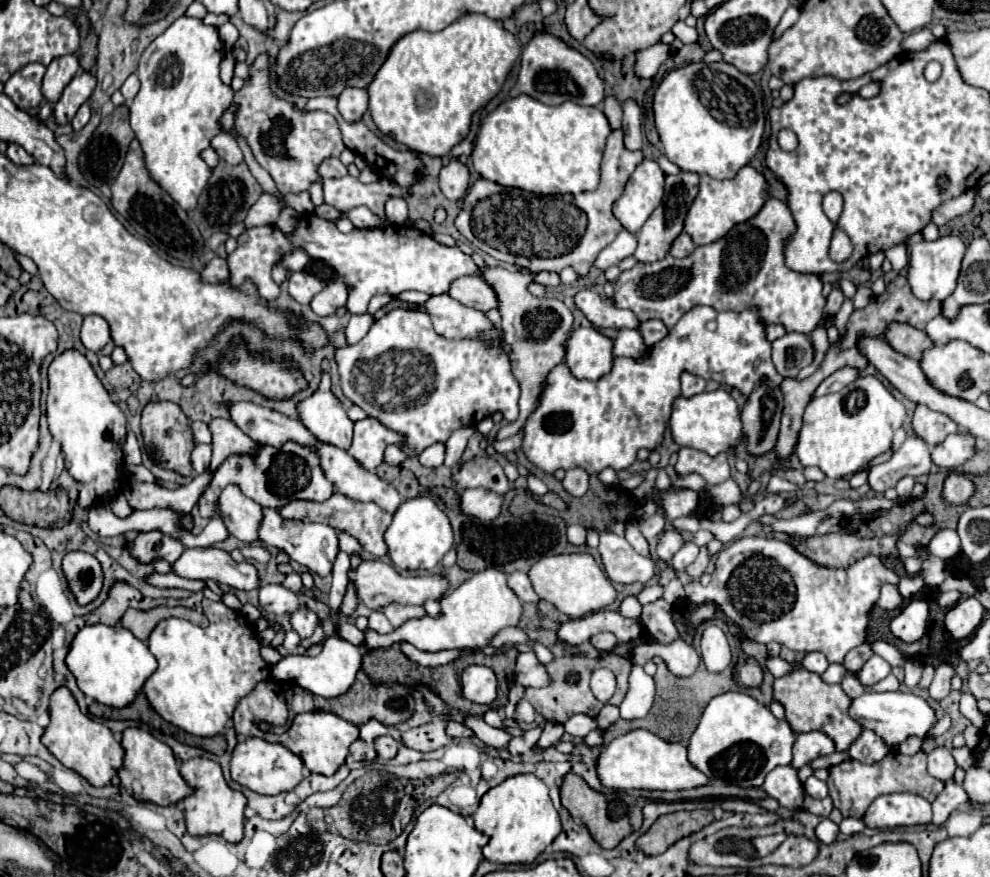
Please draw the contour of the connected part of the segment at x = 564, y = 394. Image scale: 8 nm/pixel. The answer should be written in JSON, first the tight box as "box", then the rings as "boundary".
{"box":[522,307,782,473],"boundary":[[[694,307],[688,311],[670,331],[668,339],[656,343],[648,357],[642,363],[634,359],[616,357],[614,367],[608,375],[598,381],[576,379],[570,375],[564,363],[552,369],[548,375],[548,387],[540,399],[540,407],[528,417],[524,425],[524,441],[522,453],[530,463],[540,467],[544,473],[554,473],[556,469],[572,469],[584,467],[588,473],[598,473],[606,467],[614,471],[622,471],[636,461],[638,449],[656,449],[662,441],[668,415],[672,411],[672,399],[680,395],[680,371],[692,371],[704,379],[714,379],[720,385],[738,389],[742,395],[750,395],[762,381],[768,381],[770,387],[778,387],[782,383],[782,375],[776,371],[770,357],[770,341],[764,333],[766,325],[756,319],[756,311],[716,311],[712,307]]]}

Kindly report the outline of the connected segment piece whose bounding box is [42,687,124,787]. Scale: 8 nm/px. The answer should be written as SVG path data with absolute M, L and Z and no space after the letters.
M58 687L50 697L50 725L44 729L42 743L64 767L76 771L94 787L108 785L122 767L124 759L124 749L114 739L112 731L106 725L86 717L68 687Z

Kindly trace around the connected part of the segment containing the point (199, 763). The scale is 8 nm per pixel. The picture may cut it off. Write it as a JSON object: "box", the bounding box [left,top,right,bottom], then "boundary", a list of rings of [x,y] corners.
{"box":[180,757,246,843],"boundary":[[[194,757],[180,765],[180,775],[194,789],[190,797],[184,797],[186,829],[194,837],[204,835],[222,835],[228,843],[238,843],[244,837],[244,807],[246,799],[240,791],[234,791],[226,785],[222,769],[216,761],[206,757]]]}

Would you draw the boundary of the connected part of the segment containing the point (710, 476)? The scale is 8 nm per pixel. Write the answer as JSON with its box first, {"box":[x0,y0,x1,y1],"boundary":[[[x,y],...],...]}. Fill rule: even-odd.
{"box":[674,449,730,485],"boundary":[[[680,449],[680,457],[678,463],[674,465],[676,475],[688,475],[688,473],[698,473],[702,475],[710,485],[718,485],[724,483],[726,479],[730,479],[730,471],[728,471],[728,461],[724,453],[718,453],[716,457],[710,457],[704,451],[696,451],[696,449]]]}

